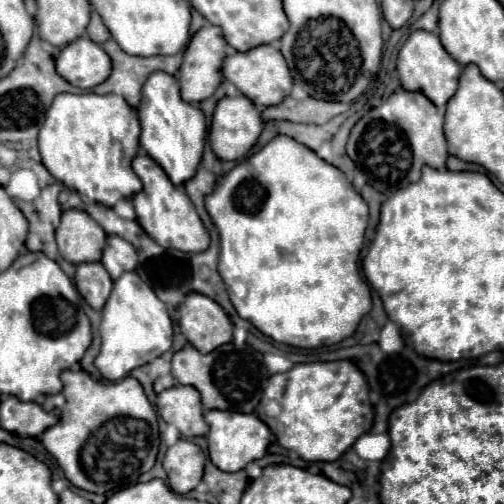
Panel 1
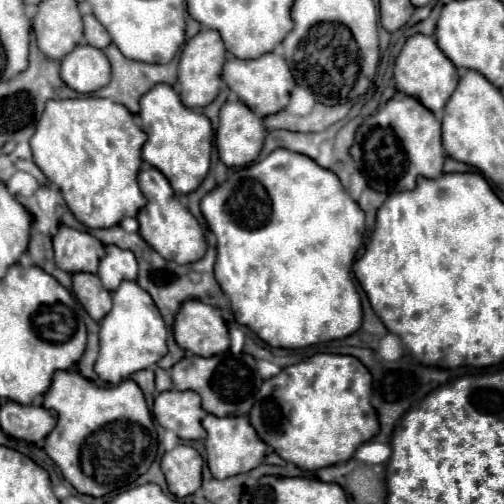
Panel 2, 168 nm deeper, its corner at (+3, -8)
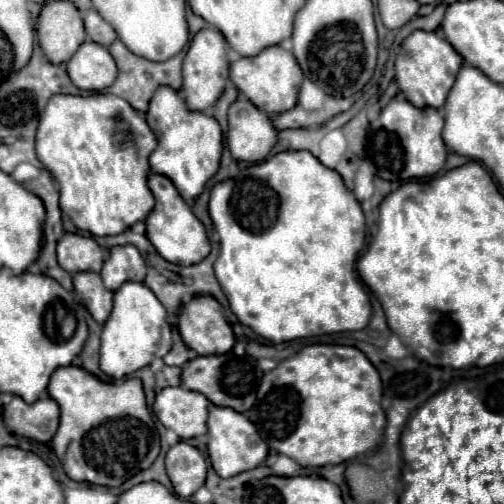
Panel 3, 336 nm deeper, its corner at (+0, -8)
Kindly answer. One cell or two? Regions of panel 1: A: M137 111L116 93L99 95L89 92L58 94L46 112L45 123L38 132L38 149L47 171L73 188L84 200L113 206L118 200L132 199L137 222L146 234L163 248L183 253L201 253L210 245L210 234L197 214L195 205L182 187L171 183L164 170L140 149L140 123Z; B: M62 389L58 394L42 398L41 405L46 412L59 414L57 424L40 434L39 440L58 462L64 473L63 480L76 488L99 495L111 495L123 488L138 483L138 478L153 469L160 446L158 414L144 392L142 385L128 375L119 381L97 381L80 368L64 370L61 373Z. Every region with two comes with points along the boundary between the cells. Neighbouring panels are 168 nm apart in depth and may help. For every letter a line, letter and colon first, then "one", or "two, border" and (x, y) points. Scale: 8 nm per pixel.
A: two, border (140, 149), (132, 157), (131, 168), (141, 182), (141, 188), (132, 198)
B: one

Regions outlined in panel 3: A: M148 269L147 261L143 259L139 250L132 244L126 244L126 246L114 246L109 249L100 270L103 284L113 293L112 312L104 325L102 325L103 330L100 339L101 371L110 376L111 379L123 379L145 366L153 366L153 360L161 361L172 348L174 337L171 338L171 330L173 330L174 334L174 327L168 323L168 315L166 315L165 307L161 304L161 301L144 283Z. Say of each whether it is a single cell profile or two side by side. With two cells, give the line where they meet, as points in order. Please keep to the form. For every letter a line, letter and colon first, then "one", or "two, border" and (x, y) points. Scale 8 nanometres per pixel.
A: two, border (143, 283), (141, 281), (125, 281), (114, 293)

